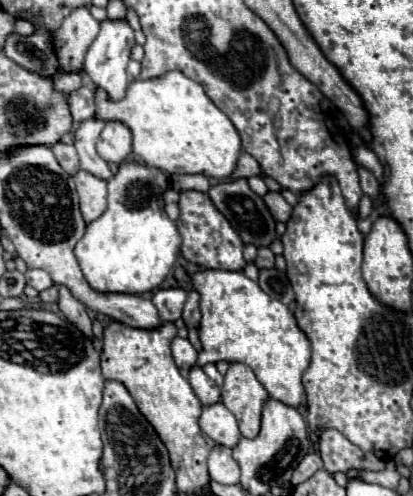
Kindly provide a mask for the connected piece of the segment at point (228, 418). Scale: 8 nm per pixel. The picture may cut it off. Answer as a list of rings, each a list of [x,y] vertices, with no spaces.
[[[216,403],[216,405],[202,409],[200,429],[218,445],[224,445],[230,449],[236,447],[238,441],[242,439],[236,417],[222,403]]]

